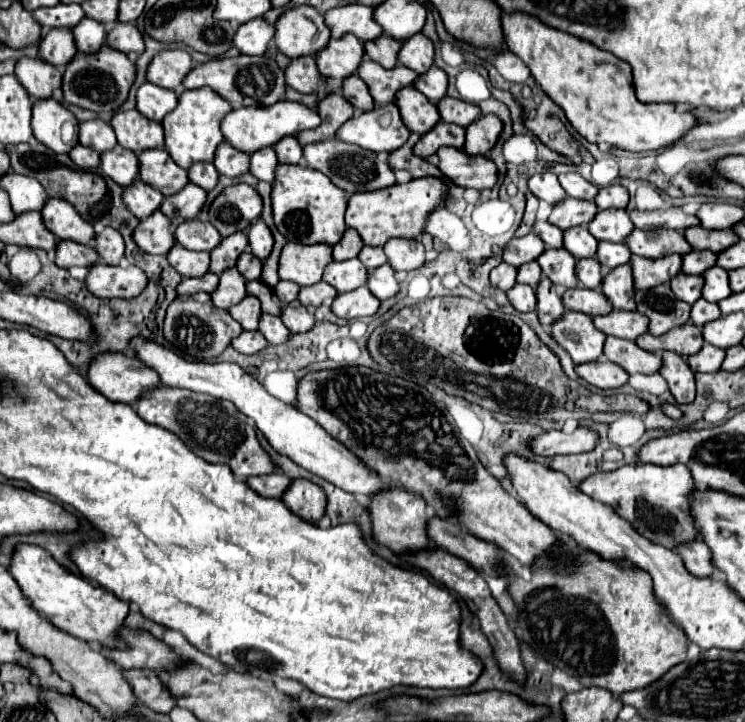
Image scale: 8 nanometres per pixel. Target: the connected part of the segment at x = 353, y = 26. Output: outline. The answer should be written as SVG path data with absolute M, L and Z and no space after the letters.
M350 4L338 10L330 10L330 14L324 14L324 18L332 30L332 38L354 34L362 42L368 42L384 34L382 26L374 20L374 8L362 4Z

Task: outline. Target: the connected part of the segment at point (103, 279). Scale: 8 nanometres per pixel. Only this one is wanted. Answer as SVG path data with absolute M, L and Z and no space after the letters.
M98 262L86 276L86 286L100 298L136 298L144 292L148 278L138 266L106 266Z

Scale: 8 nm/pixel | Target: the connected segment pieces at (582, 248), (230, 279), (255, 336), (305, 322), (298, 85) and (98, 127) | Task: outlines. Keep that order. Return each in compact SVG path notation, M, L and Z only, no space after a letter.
M576 226L570 230L564 230L564 248L574 256L574 258L594 258L598 250L598 240L588 232L588 228Z
M230 268L220 274L218 292L214 292L212 302L214 302L214 306L228 310L230 306L242 302L242 298L246 298L246 296L248 296L246 280L242 278L242 274L236 268Z
M242 332L238 338L234 338L232 346L240 354L258 354L268 346L268 340L260 332Z
M292 302L286 306L286 314L282 314L282 320L286 322L286 328L292 334L302 334L314 328L314 314L310 314L300 302Z
M306 56L290 62L290 66L286 68L286 82L302 94L312 94L318 92L318 86L322 82L326 82L326 76L318 72L314 56Z
M90 120L90 122L80 124L80 144L88 146L96 152L106 152L106 150L112 150L118 142L116 142L114 130L108 122Z

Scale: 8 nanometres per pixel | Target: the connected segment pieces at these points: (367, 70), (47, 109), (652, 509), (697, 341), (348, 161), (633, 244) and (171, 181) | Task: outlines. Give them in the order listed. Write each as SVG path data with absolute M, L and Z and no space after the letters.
M366 58L366 62L362 62L362 66L358 68L358 76L362 80L366 80L372 98L376 100L376 104L386 106L390 102L396 100L396 92L412 86L414 80L418 78L418 74L414 74L414 70L398 64L394 70L386 70L382 68L378 62Z
M54 98L34 102L34 110L32 110L34 136L56 154L68 154L76 144L76 138L72 144L66 144L62 140L62 126L66 122L70 122L74 128L78 128L76 116L68 108L58 104Z
M630 464L612 472L592 474L578 488L592 500L610 504L624 520L634 526L638 534L668 550L700 538L694 518L690 516L690 496L694 494L696 484L690 468L684 464L664 468L656 464Z
M686 324L686 326L678 326L670 330L670 334L664 334L664 336L642 334L642 338L638 338L636 344L648 352L670 350L670 352L680 354L682 358L688 358L700 352L700 348L704 346L704 338L702 338L702 328L694 324Z
M338 138L304 146L304 158L306 158L306 166L326 174L336 186L342 186L342 190L346 190L348 194L354 194L356 190L358 192L382 190L382 188L396 184L396 176L394 176L392 168L388 166L388 162L382 162L376 152L364 150L356 144L342 142Z
M634 230L626 240L632 254L644 258L664 258L670 254L688 254L692 246L686 242L680 230Z
M164 148L146 150L138 158L142 162L142 180L158 188L164 196L176 194L190 182L186 170L182 170Z

